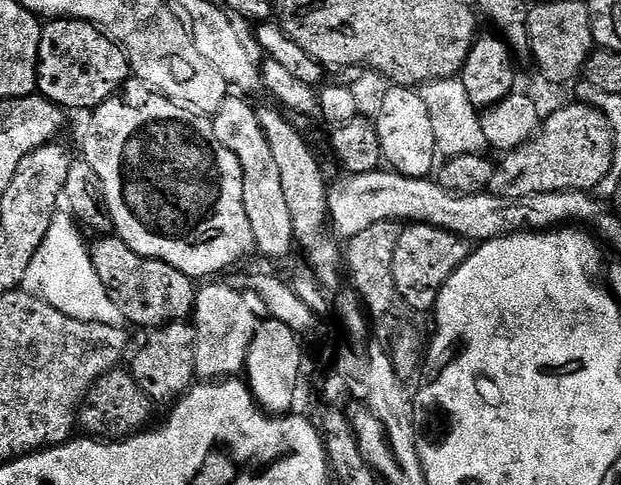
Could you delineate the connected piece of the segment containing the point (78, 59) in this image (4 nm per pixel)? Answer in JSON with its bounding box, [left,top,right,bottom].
[36,20,128,112]

